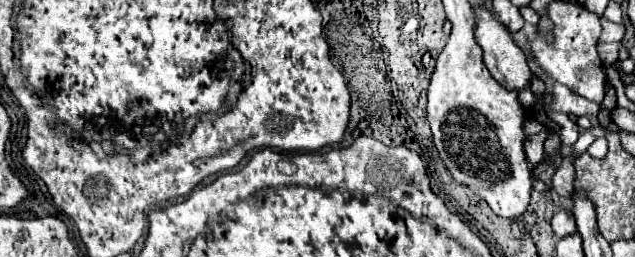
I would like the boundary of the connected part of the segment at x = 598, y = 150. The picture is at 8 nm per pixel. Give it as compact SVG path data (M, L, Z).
M596 139L596 141L586 149L586 153L592 155L592 157L596 157L596 159L604 159L606 153L608 153L608 143L606 143L606 139Z

